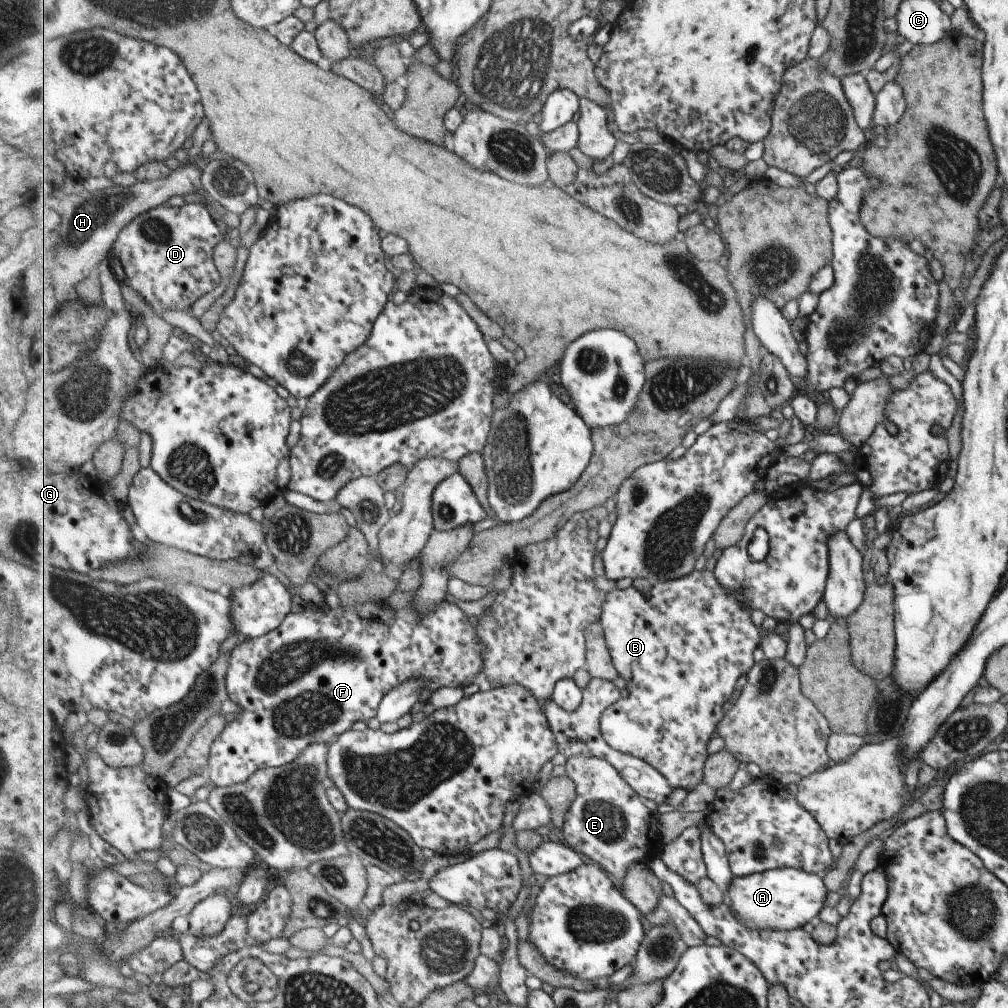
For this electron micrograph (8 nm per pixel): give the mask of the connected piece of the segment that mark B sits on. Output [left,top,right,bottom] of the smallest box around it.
[600,568,762,792]

